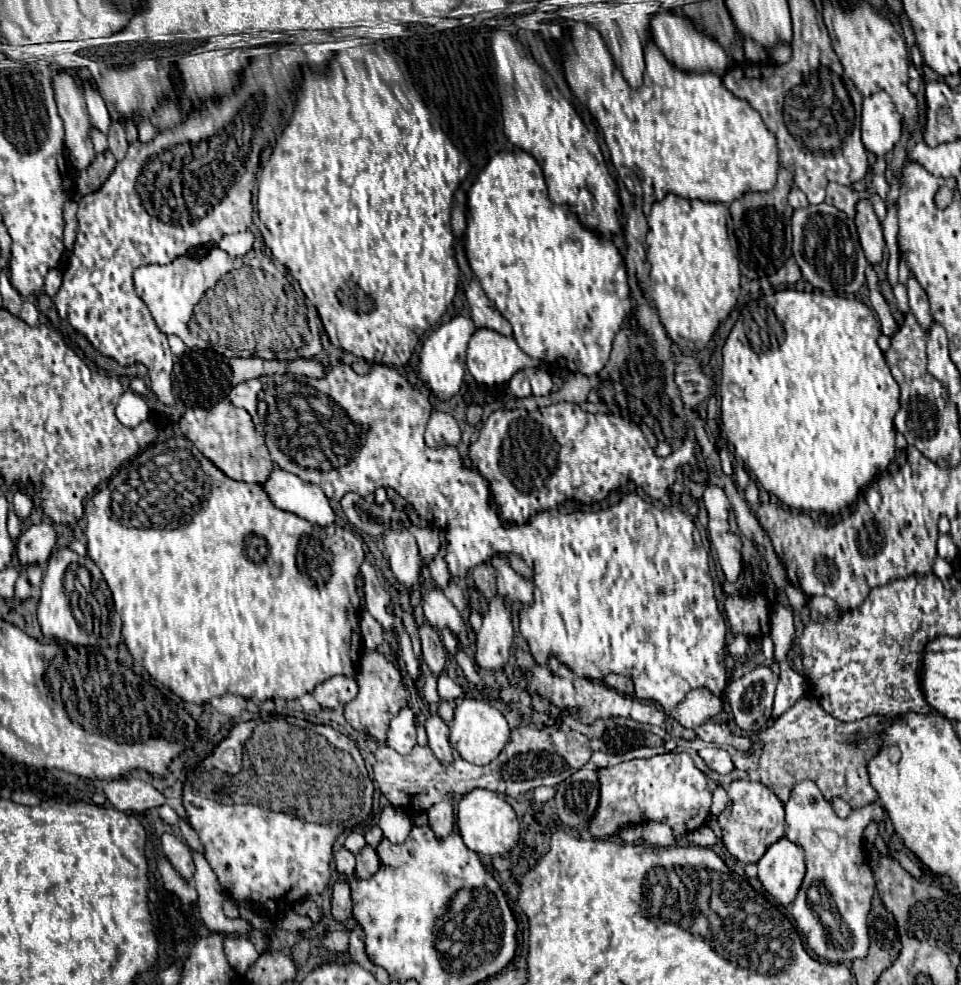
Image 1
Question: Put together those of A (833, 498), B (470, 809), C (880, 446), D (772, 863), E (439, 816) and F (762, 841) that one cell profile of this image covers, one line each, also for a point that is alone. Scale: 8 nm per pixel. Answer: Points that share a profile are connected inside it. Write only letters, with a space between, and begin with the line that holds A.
A C
B
D
E
F

